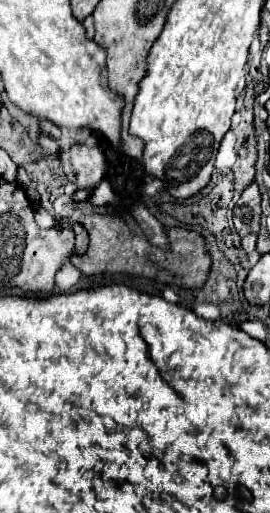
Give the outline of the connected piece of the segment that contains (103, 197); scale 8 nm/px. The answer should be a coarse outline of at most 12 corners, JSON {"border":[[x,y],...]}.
{"border":[[103,180],[88,200],[104,206],[115,201],[109,182]]}

